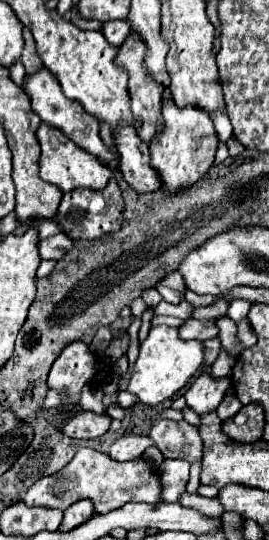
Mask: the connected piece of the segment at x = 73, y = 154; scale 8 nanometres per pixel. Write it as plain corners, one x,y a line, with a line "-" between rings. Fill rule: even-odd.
40,124
38,132
38,142
42,146
42,156
40,156
40,176
44,182
50,182
54,186
58,186
62,192
72,192
76,188
90,188
90,190
104,190
108,180
112,178
112,170
110,166
102,164
94,154
82,150
80,146
76,146
70,138
64,136
62,130
50,126
50,124
-
50,136
56,136
60,140
58,148
50,148
48,140

